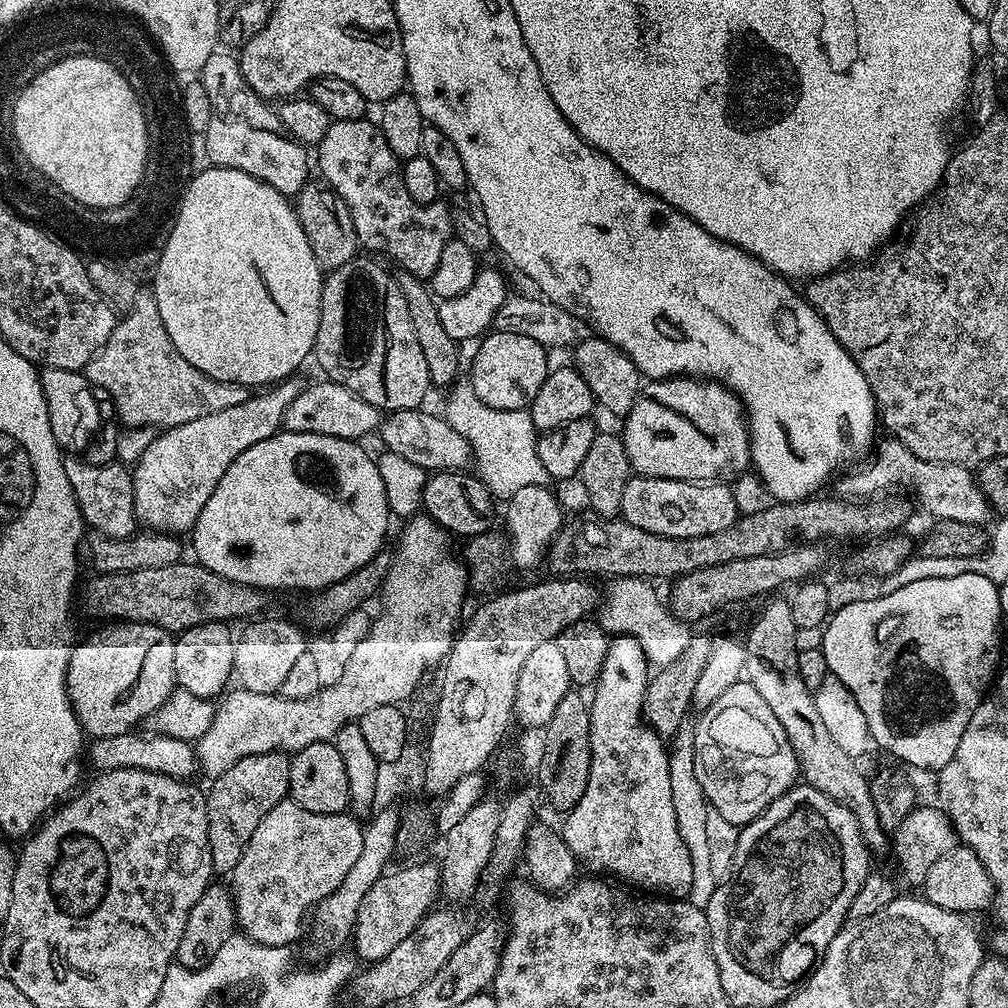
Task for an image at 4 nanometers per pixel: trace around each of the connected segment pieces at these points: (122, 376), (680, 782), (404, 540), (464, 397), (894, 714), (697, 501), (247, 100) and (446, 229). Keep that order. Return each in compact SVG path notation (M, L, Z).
M150 290L137 291L134 302L117 319L106 346L88 363L86 375L93 389L104 391L112 399L125 429L182 426L194 422L194 418L206 418L206 414L238 406L250 395L243 384L218 382L178 354L178 346L170 342L170 334L162 326L162 314L158 314L156 296Z
M685 726L676 733L674 743L668 754L670 766L670 790L674 798L674 818L678 822L678 834L690 850L690 866L694 866L694 882L690 886L687 899L694 906L707 909L710 898L718 883L716 864L712 861L712 840L708 837L708 816L710 805L704 797L702 785L698 783L698 773L694 771L694 754L696 753L696 734L691 727Z
M417 514L407 521L408 524L404 528L404 533L400 536L400 545L394 548L394 555L392 558L392 565L386 574L386 582L382 589L382 601L384 605L380 608L380 617L371 621L366 638L362 640L354 648L354 654L350 654L343 661L344 669L340 672L340 677L336 681L325 683L318 694L314 694L305 700L295 700L294 698L286 698L279 694L271 696L270 694L254 694L254 690L246 690L242 687L237 687L236 692L229 691L223 697L222 701L216 707L216 714L214 722L210 722L210 730L206 730L206 734L202 734L200 740L195 741L194 747L196 749L196 763L201 773L205 772L208 778L215 778L221 776L226 770L230 770L230 766L234 766L234 762L242 762L242 758L253 756L254 754L266 754L267 752L287 752L295 754L301 752L306 746L310 746L314 742L322 742L323 740L332 742L335 741L336 735L341 732L348 724L358 722L362 718L362 714L366 714L369 710L375 710L378 706L386 706L387 704L403 705L404 700L408 700L416 692L416 687L420 684L420 679L431 670L432 667L443 665L448 658L448 652L452 648L452 643L456 641L458 629L462 624L462 617L464 612L464 599L470 593L470 581L468 579L467 567L459 559L456 560L452 556L448 556L448 540L450 541L449 533L446 532L431 516L427 514Z
M456 382L447 391L448 401L444 404L442 415L444 419L466 438L472 451L475 471L480 481L485 484L497 501L506 502L522 486L527 484L549 483L546 466L542 466L542 458L538 458L536 441L538 429L532 421L531 411L519 408L518 410L494 410L494 406L486 406L478 394L474 394L474 386L470 382Z
M958 574L950 578L922 578L922 582L910 582L910 586L902 586L902 590L894 590L894 594L873 595L862 602L854 602L854 606L842 606L842 610L829 615L822 631L826 654L826 666L829 673L854 694L854 702L862 709L866 717L866 726L871 743L876 744L884 752L889 752L896 760L909 764L912 768L925 768L931 774L938 774L954 758L954 750L958 750L958 742L962 742L962 734L966 734L966 726L970 726L970 718L974 718L974 710L983 702L994 677L997 675L996 663L1000 660L1000 589L990 578L982 578L982 574Z
M633 474L626 482L626 490L622 490L622 506L620 516L642 530L650 530L650 534L662 534L666 538L698 538L702 534L714 534L726 530L738 519L736 512L736 496L724 482L693 482L690 480L667 480Z
M217 50L212 53L210 58L206 58L206 66L202 70L202 82L206 86L206 94L210 94L210 106L212 107L212 113L210 114L210 126L202 134L202 140L204 140L204 148L208 151L208 156L213 165L218 168L233 168L234 170L242 170L246 174L250 174L254 178L258 178L262 182L266 182L274 190L285 194L295 194L304 187L305 184L309 183L310 176L308 176L308 160L310 164L310 156L307 156L305 145L298 143L296 140L292 139L291 136L285 132L280 117L278 115L277 109L275 107L271 108L269 101L263 96L259 96L255 90L248 85L246 78L240 72L240 61L235 55L232 56L228 52L223 52L223 50Z
M333 120L326 130L326 138L322 138L318 145L317 152L320 153L314 156L315 163L316 160L320 163L323 183L333 188L342 202L346 202L346 210L350 210L350 218L354 218L354 230L360 239L360 248L369 253L381 252L382 255L397 260L401 264L399 267L411 276L430 278L438 266L438 258L442 258L442 248L448 240L453 239L453 213L448 212L443 202L423 204L410 198L406 191L402 161L396 157L394 150L390 150L379 127L373 121L371 124L370 120Z

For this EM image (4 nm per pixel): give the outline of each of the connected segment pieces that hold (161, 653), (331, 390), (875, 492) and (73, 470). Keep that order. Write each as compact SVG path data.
M116 622L108 627L112 628L94 633L89 640L81 639L72 649L68 667L68 697L80 727L92 738L114 738L114 734L139 729L140 723L151 718L172 697L172 691L178 686L174 674L176 641L173 633L153 624Z
M327 378L321 379L321 384L309 383L290 402L284 415L283 427L289 432L302 434L326 434L330 438L346 438L357 442L363 441L363 436L368 436L380 427L382 413L379 408L370 406L358 394L346 390L346 386L336 384Z
M895 438L887 439L875 445L869 464L861 463L856 466L861 468L854 469L849 476L841 475L841 480L835 481L835 491L841 497L867 502L885 494L899 493L896 492L899 488L912 488L917 502L936 520L987 525L988 516L993 515L993 510L978 486L973 469L964 468L960 464L935 464L923 460L915 456L902 441Z
M76 454L64 456L66 478L70 478L70 490L74 490L74 498L78 502L78 510L82 514L85 525L93 528L93 533L109 536L115 540L125 540L136 535L138 521L134 510L134 486L131 471L119 462L106 466L94 466Z

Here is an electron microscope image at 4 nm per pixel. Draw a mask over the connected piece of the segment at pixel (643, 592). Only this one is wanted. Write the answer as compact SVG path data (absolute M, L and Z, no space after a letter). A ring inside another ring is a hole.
M617 576L609 584L612 585L608 588L608 596L606 592L606 599L598 608L602 631L612 636L635 636L652 666L673 664L679 656L684 655L693 633L688 632L689 625L678 619L665 601L664 604L660 601L651 579L643 576Z

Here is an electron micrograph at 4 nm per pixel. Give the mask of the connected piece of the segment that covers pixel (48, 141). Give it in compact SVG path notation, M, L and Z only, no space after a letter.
M65 56L49 64L32 83L25 86L13 106L13 130L18 146L55 187L68 184L70 192L100 192L104 198L110 194L124 194L132 190L132 176L138 179L144 170L146 155L146 121L144 105L136 99L136 91L110 62L96 56Z

